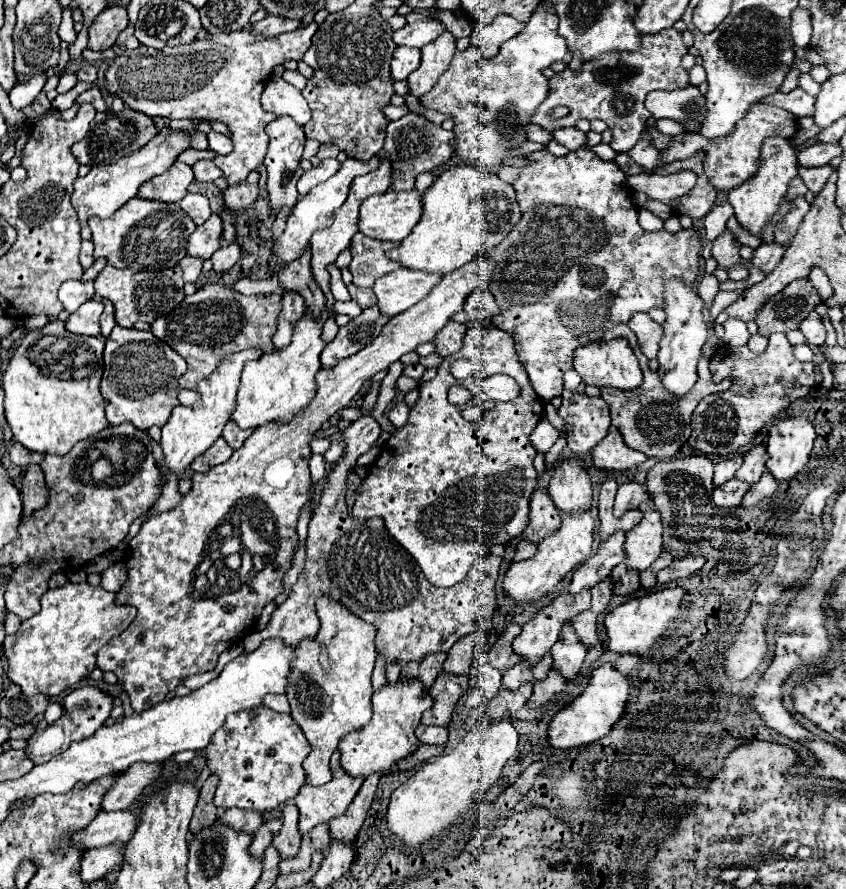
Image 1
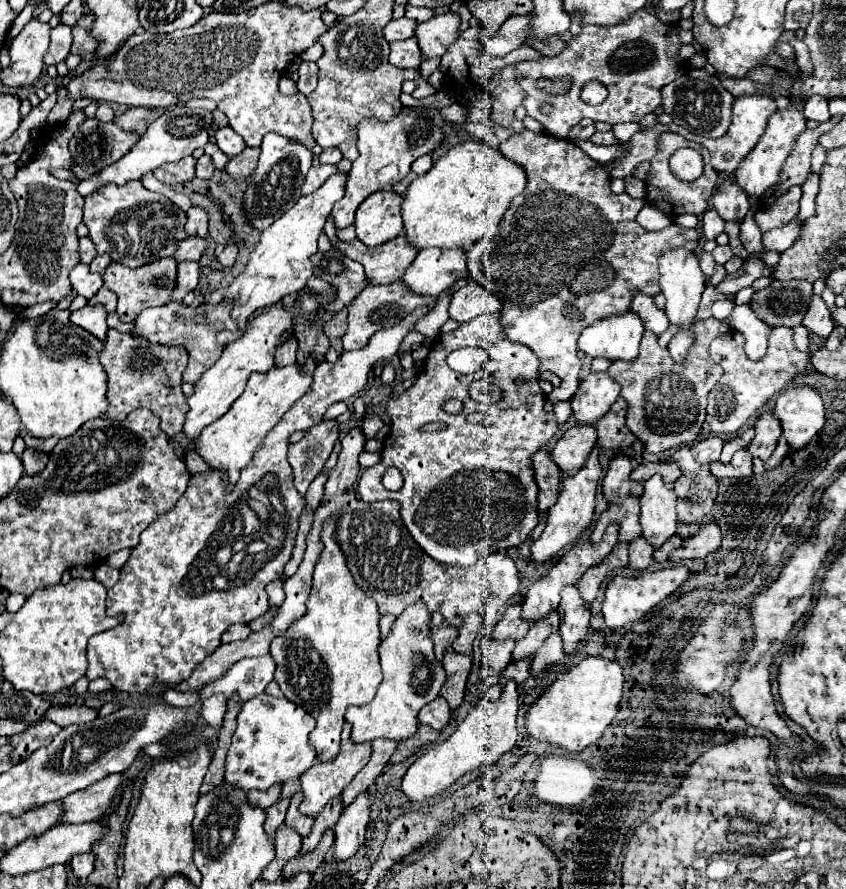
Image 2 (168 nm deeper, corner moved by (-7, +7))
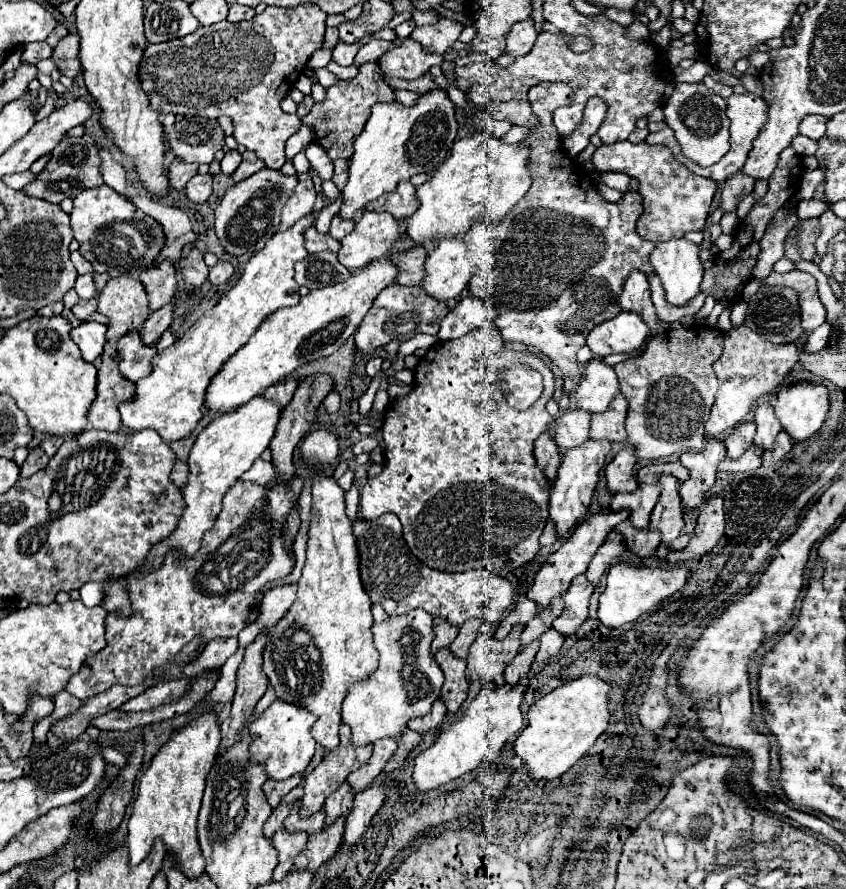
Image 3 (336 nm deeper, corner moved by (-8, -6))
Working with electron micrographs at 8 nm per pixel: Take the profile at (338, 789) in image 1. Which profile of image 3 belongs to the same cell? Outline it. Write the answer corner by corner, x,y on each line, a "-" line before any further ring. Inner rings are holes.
340,726
340,744
330,750
322,762
304,778
304,796
302,796
302,808
314,814
324,806
324,800
340,782
348,778
352,770
358,770
368,762
372,754
372,744
368,746
354,746
350,742
350,726

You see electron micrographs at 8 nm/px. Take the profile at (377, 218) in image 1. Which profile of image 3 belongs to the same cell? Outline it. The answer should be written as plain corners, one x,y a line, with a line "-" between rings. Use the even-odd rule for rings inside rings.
364,212
354,230
340,240
338,262
348,266
348,270
364,268
374,258
380,258
380,254
386,254
398,236
398,222
390,214

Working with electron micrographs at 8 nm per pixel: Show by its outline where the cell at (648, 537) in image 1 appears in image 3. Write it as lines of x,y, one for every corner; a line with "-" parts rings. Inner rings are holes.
662,476
660,482
662,482
662,494
656,508
652,510
650,526
654,530
660,530
664,540
670,542
678,538
684,528
684,512
680,508
680,494
678,494
680,482
674,476

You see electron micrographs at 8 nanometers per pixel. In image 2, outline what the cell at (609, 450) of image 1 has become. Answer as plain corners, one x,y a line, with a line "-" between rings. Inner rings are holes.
619,397
619,401
615,401
615,405
609,409
603,421
599,421
597,445
601,449
627,451
637,441
637,437
625,427
625,413
627,413
627,403

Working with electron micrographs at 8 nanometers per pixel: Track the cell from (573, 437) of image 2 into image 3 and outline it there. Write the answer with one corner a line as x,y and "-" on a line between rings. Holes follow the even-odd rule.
580,408
566,410
556,418
552,436
562,454
570,446
578,446
580,442
584,442
584,438
588,438
588,422
590,422
590,412

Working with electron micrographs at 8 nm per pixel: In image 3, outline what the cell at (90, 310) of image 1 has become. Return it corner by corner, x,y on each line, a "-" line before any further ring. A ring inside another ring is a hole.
86,322
86,324
80,324
78,328
72,328
70,334
86,362
94,362
102,354
104,344
106,344
106,326
104,324

